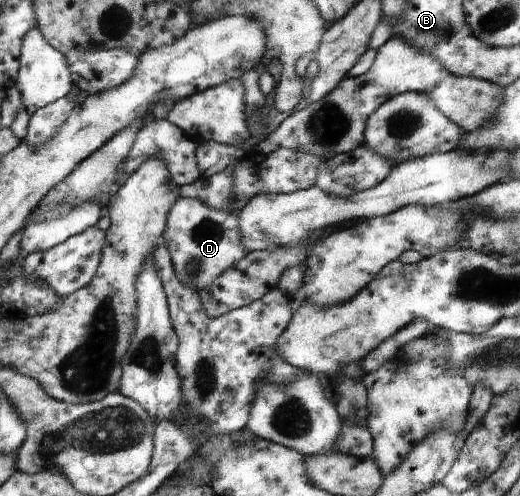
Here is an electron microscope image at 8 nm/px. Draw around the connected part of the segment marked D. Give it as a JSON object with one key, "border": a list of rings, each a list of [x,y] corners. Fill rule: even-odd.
{"border":[[[178,197],[170,209],[161,239],[166,241],[178,279],[198,293],[210,287],[220,273],[230,268],[230,265],[238,264],[249,253],[246,247],[242,247],[236,213],[212,209],[200,199],[192,197]]]}

